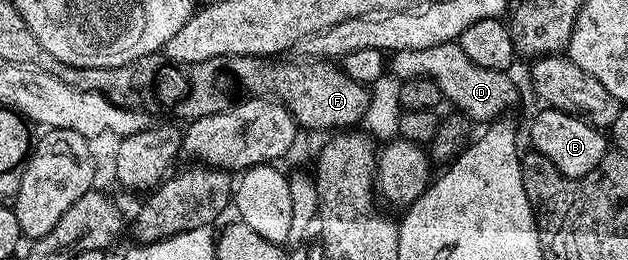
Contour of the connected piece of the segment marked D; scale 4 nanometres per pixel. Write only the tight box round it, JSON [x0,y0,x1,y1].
[388,41,518,125]

